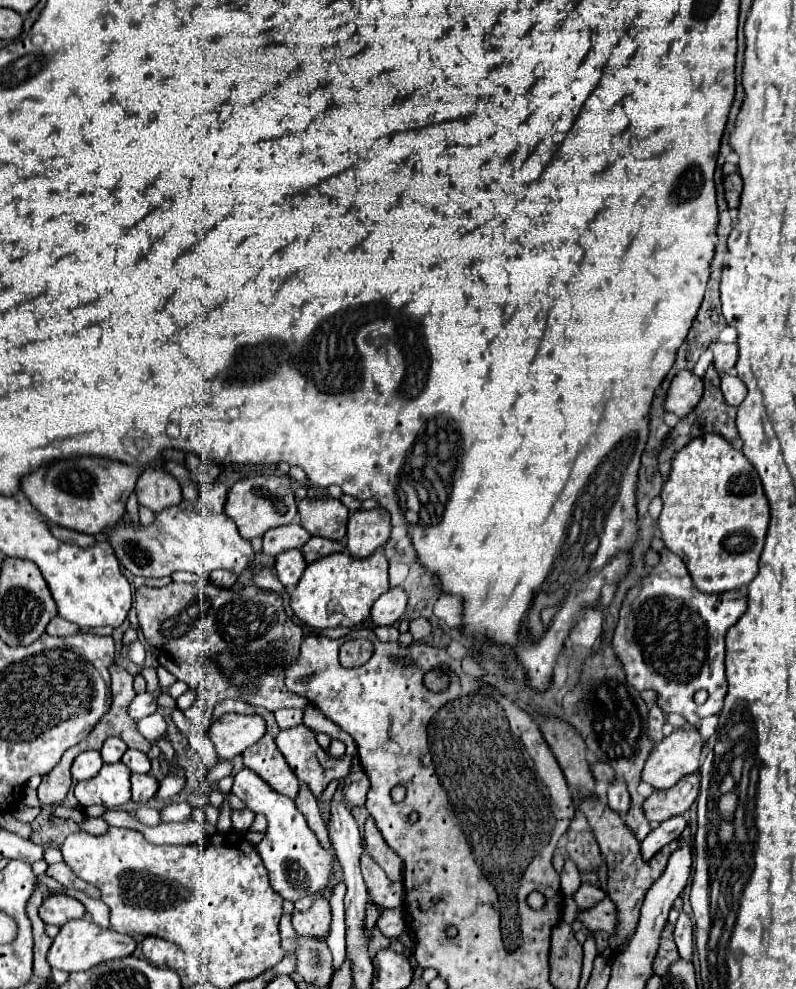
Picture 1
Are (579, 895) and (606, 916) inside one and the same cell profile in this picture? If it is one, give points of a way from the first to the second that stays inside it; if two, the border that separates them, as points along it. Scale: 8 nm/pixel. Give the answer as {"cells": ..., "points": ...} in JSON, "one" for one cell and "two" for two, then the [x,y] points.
{"cells":"two","points":[[579,909],[588,909],[589,907],[595,906],[598,902],[600,902],[600,900],[604,900],[604,898],[607,897]]}

